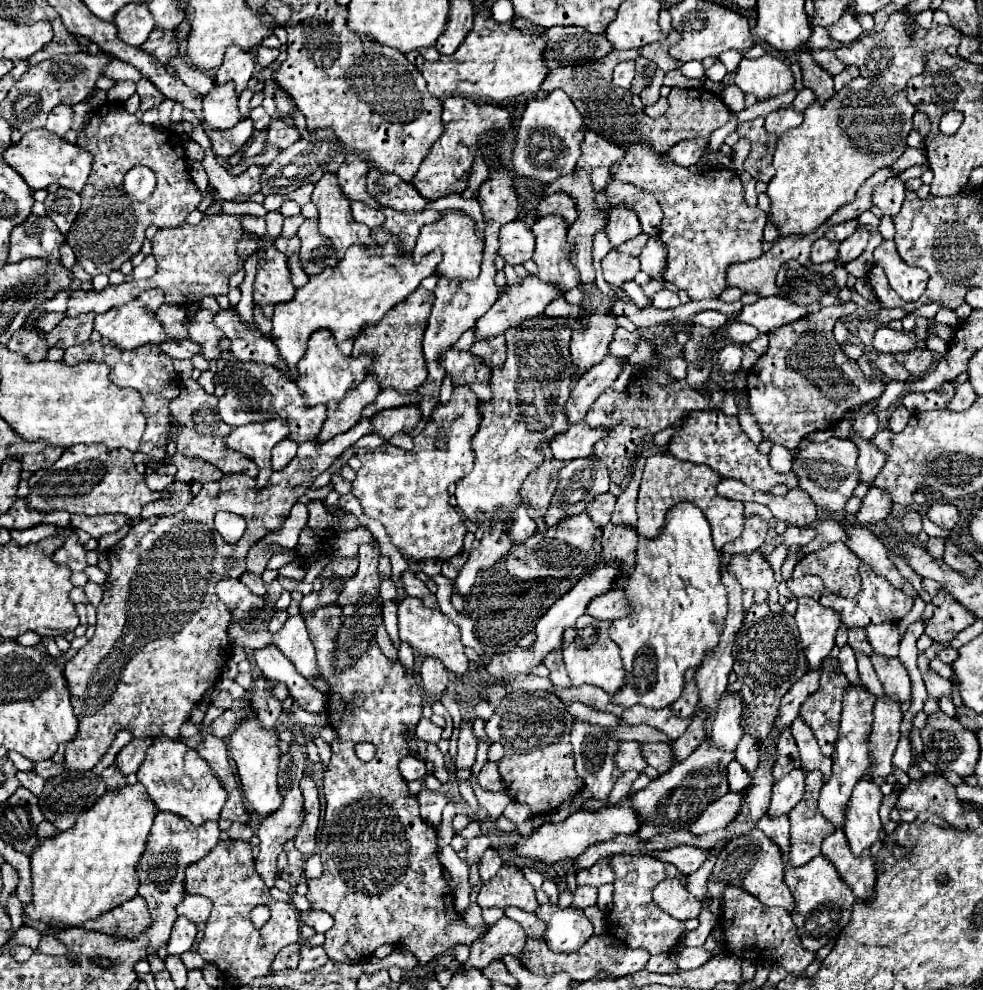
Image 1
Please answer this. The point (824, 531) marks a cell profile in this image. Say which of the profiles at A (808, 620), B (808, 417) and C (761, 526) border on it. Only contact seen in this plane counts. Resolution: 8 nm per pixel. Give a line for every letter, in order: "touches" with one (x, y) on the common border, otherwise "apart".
A: apart
B: apart
C: apart

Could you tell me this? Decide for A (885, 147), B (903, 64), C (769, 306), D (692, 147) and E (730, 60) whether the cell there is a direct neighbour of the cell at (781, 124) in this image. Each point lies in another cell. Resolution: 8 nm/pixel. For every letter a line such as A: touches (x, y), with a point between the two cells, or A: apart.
A: touches (794, 127)
B: apart
C: apart
D: apart
E: apart

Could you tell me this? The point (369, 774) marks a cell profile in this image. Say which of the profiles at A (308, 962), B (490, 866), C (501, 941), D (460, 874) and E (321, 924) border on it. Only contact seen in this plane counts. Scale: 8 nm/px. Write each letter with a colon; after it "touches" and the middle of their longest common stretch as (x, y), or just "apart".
A: touches (325, 952)
B: apart
C: touches (480, 937)
D: touches (454, 905)
E: touches (329, 915)

